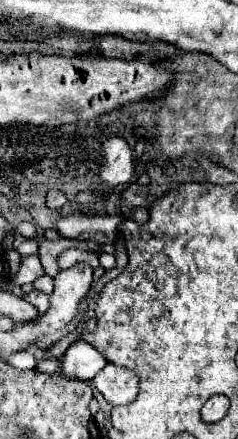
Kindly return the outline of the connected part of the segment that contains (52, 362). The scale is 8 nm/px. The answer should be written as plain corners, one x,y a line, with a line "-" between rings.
45,356
43,360
37,362
37,370
45,372
45,374
51,374
51,372
57,372
61,366
61,358
53,358
53,356

